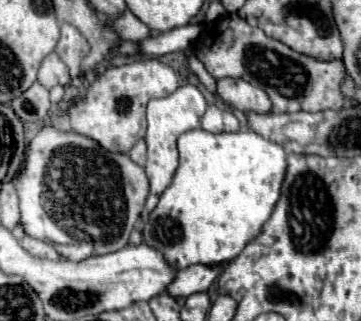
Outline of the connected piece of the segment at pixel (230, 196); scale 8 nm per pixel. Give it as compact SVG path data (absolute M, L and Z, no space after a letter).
M196 128L184 132L178 138L178 152L180 166L172 184L164 190L158 206L152 210L148 222L142 228L144 242L164 252L166 260L176 268L186 268L190 264L212 266L224 260L234 260L242 252L246 242L258 236L262 224L270 218L280 198L280 186L286 172L286 150L252 130L212 134Z

